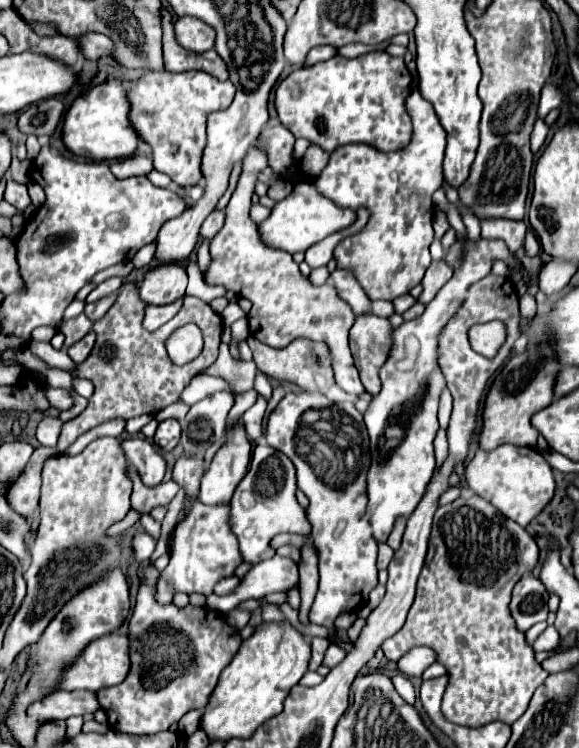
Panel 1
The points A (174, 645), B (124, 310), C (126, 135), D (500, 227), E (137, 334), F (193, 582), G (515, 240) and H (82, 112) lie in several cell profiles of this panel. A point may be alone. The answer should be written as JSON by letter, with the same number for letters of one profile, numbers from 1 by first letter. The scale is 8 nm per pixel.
{"A":1,"B":2,"C":3,"D":4,"E":2,"F":5,"G":4,"H":3}

